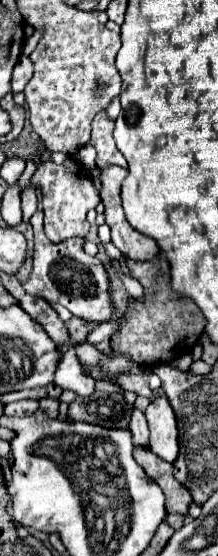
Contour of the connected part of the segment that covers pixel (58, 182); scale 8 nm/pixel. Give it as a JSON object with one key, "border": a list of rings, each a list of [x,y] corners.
{"border":[[[68,158],[64,164],[42,162],[30,182],[36,184],[42,190],[44,214],[46,214],[44,226],[46,226],[46,236],[52,242],[62,242],[62,240],[68,240],[68,238],[88,234],[90,224],[86,220],[86,212],[90,208],[96,208],[100,198],[98,198],[98,192],[96,192],[92,180],[88,178],[88,172],[84,170],[82,164],[78,164],[72,158]]]}

